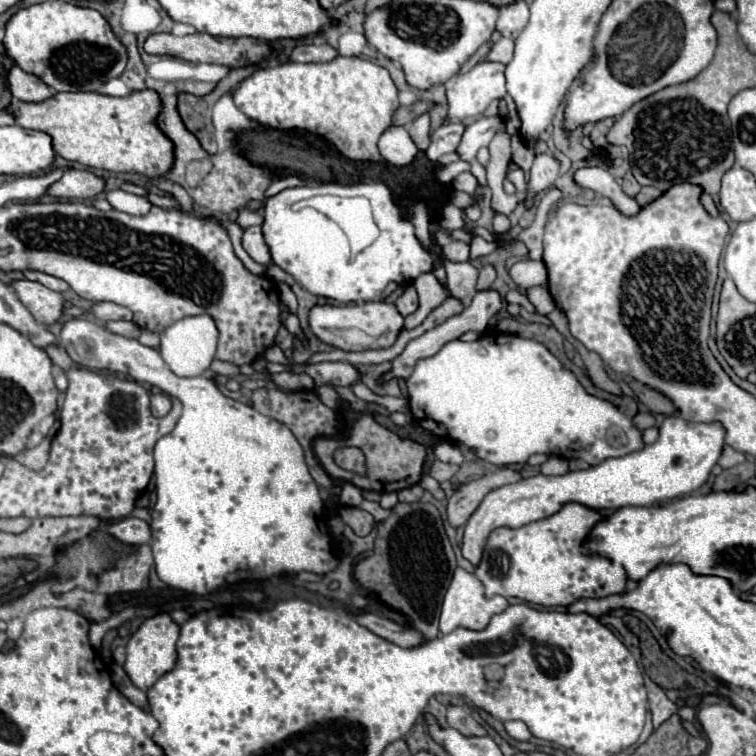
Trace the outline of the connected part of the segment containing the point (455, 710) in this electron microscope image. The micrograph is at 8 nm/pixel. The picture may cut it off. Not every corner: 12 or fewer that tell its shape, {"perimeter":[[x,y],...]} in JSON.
{"perimeter":[[448,706],[448,724],[464,736],[488,736],[466,706]]}

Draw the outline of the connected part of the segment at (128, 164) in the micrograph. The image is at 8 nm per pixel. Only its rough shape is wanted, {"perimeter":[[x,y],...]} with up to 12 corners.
{"perimeter":[[154,90],[14,102],[82,166],[162,178],[176,148]]}

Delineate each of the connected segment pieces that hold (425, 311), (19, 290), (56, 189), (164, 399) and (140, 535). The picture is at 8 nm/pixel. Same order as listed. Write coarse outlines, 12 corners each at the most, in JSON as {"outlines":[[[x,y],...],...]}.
{"outlines":[[[432,272],[414,280],[418,310],[406,316],[404,328],[416,328],[448,296]],[[38,282],[12,288],[36,322],[62,318],[64,298]],[[66,170],[50,196],[88,200],[106,190],[88,170]],[[152,394],[152,414],[166,416],[172,402],[166,394]],[[140,518],[112,522],[108,530],[126,544],[152,540],[150,524]]]}

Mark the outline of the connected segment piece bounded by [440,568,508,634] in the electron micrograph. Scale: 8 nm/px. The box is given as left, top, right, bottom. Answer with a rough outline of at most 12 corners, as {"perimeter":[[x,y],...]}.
{"perimeter":[[462,568],[444,596],[440,632],[482,630],[504,612],[504,596],[484,596],[482,582]]}

